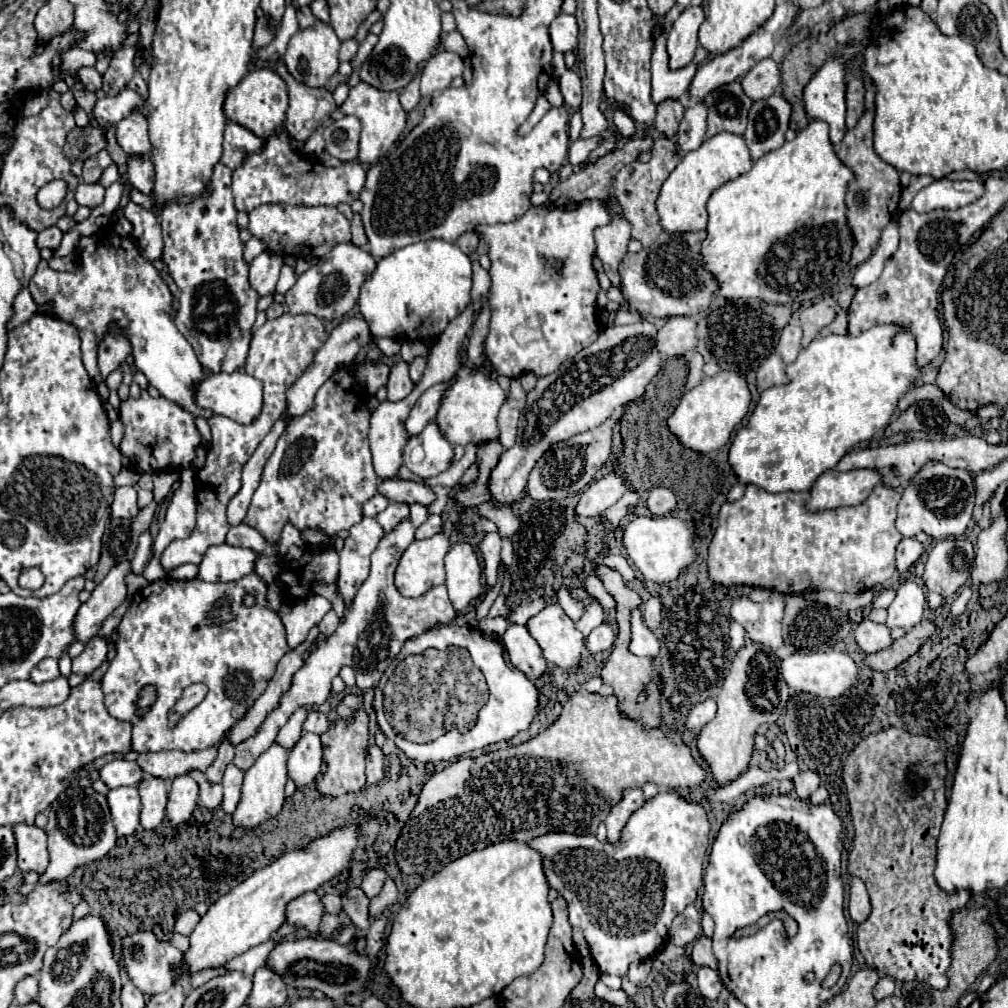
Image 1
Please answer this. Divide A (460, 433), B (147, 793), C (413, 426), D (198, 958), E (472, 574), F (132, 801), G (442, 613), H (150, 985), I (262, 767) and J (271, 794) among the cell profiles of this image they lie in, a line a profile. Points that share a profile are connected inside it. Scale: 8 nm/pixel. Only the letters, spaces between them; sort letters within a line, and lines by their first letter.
A
B
C
D
E
F
G
H
I J

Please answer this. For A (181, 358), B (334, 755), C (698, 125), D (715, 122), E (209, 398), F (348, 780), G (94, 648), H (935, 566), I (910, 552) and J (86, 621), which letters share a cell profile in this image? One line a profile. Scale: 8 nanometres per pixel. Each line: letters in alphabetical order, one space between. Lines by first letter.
A
B F
C
D
E
G
H
I
J

